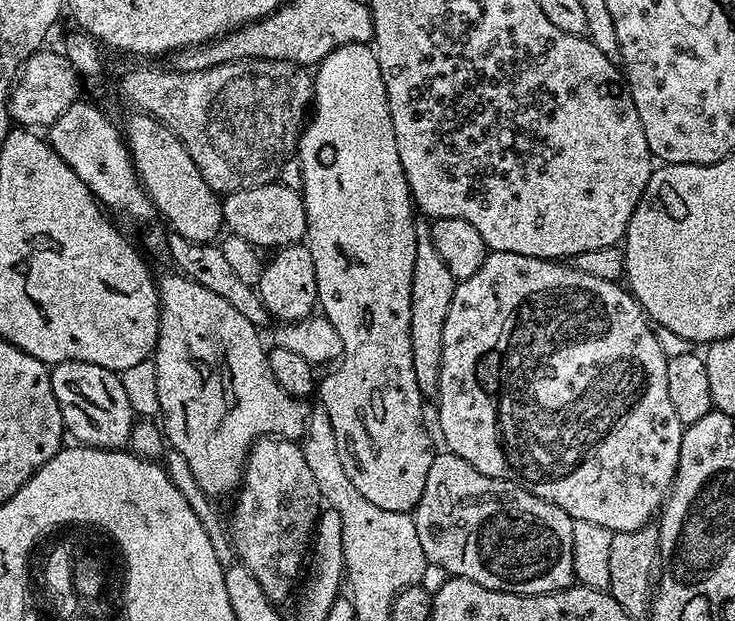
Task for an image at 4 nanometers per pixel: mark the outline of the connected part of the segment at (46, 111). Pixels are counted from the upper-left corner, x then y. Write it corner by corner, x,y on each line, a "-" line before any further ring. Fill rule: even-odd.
63,51
35,52
24,63
18,73
18,79
11,85
8,97
8,115
17,125
29,130
44,130
55,120
62,118
72,104
77,103
81,77
76,68
65,58

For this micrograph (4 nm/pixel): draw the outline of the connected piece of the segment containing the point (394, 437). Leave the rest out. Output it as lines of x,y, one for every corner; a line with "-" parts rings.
346,44
336,48
325,60
320,61
314,72
314,107
311,109
310,119
303,125
298,137
298,157
301,160
304,183
302,195
307,226
306,245
314,260
314,274
317,275
318,308
323,317
333,324
334,329
338,330
344,347
342,359
332,369
337,368
324,381
321,379
318,384
318,397
320,396
320,404
324,407
323,415
330,422
330,426
334,426
334,438
338,442
338,458
350,482
354,482
354,490
358,490
358,494
362,494
366,502
374,502
374,506
382,506
382,510
411,513
422,498
422,490
426,490
426,474
430,471
430,462
434,455
432,440
428,437
427,426
424,425
426,400
418,386
418,378
414,374
414,354
410,342
412,279
414,278
418,225
412,217
412,212
414,213
412,193
408,190
406,174
398,158
398,142
394,138
394,126
390,118
386,86
382,82
382,70
378,66
375,51
369,45

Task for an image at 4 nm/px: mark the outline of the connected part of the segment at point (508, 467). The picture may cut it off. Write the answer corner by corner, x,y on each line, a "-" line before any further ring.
489,251
482,266
478,266
478,271
457,283
446,322
442,326
438,401
443,447
470,462
470,466
490,478
520,484
538,498
558,506
571,520
594,522
594,526
609,528
613,533
638,530
651,521
648,520
651,516
653,519
659,513
672,487
685,430
685,425
678,422
678,414
674,414
674,406
666,390
668,357
659,346
655,327
627,287
614,281
594,278
568,262

